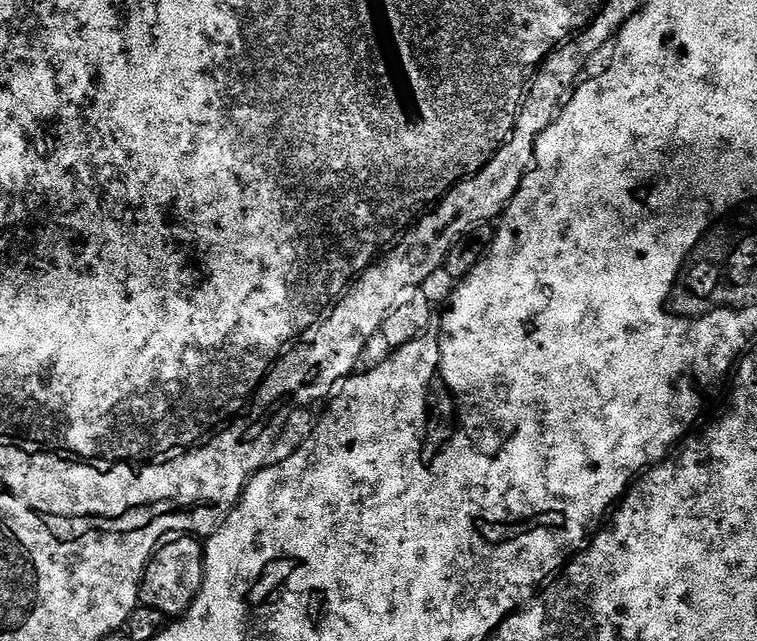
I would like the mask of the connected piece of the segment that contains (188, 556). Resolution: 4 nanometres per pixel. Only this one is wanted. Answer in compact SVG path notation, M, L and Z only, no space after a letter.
M180 534L156 549L146 566L140 583L140 604L153 608L167 618L179 618L188 611L194 598L202 590L204 581L204 544L195 535Z

